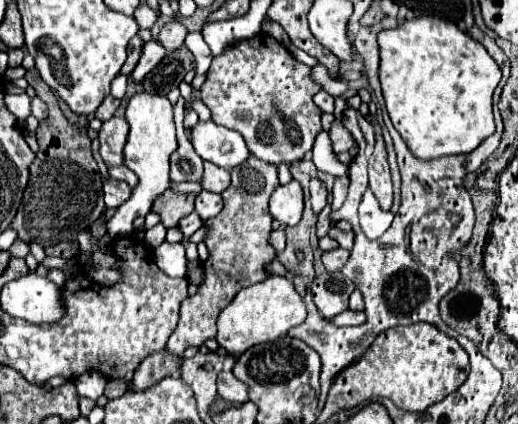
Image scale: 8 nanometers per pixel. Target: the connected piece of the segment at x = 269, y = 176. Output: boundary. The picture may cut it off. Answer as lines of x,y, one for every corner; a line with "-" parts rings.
250,155
242,165
232,169
232,183
222,193
224,209
206,221
208,235
204,239
210,257
204,263
204,281
198,285
198,293
188,297
180,307
180,323
168,339
166,351
182,357
186,347
200,347
206,339
216,335
216,319
220,311
234,299
234,295
252,283
266,277
264,267
276,257
268,237
272,233
272,215
268,211
268,199
278,187
278,169
272,163
264,163

